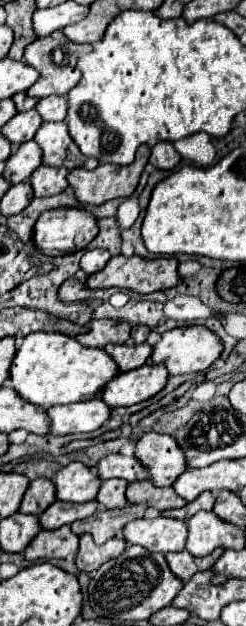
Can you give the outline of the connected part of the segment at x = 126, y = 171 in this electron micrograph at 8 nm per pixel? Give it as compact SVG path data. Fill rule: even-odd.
M140 146L136 160L128 166L100 164L94 170L74 168L68 174L68 182L74 188L76 198L84 206L98 206L114 198L130 196L140 180L140 174L148 162L150 146Z

